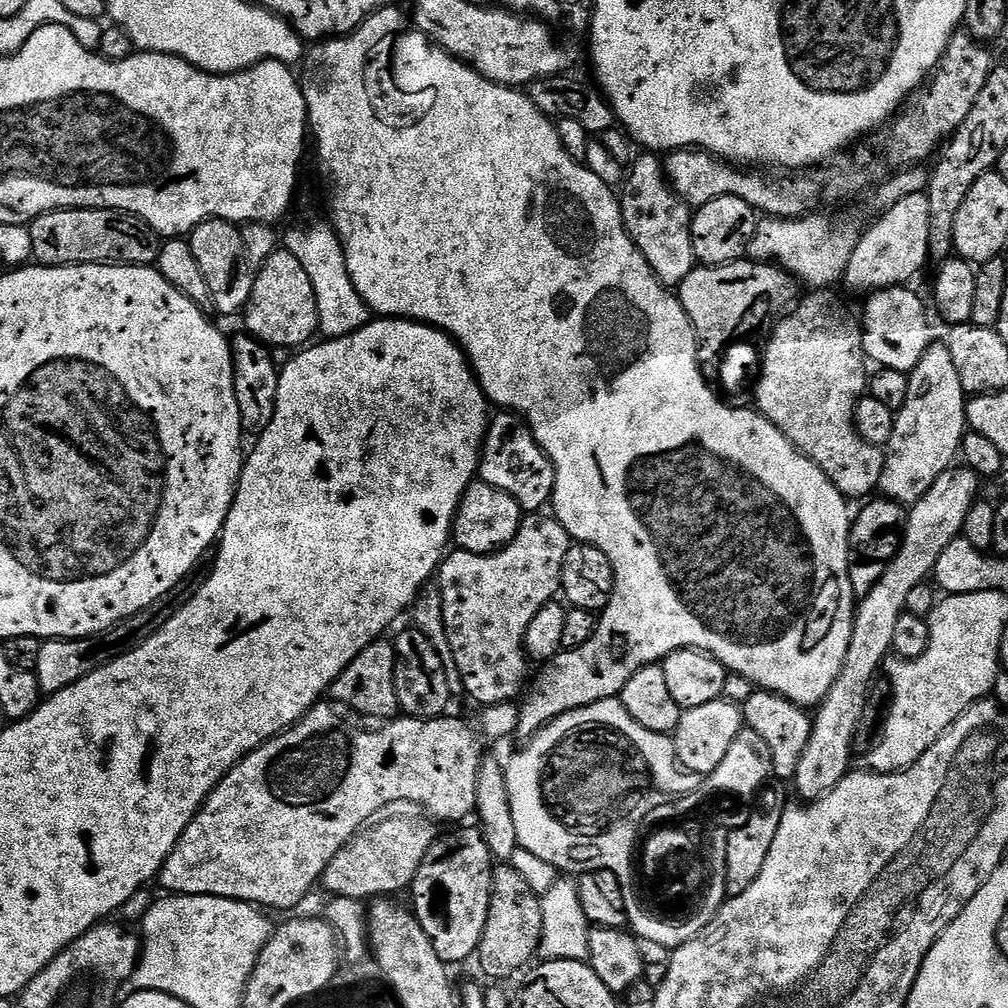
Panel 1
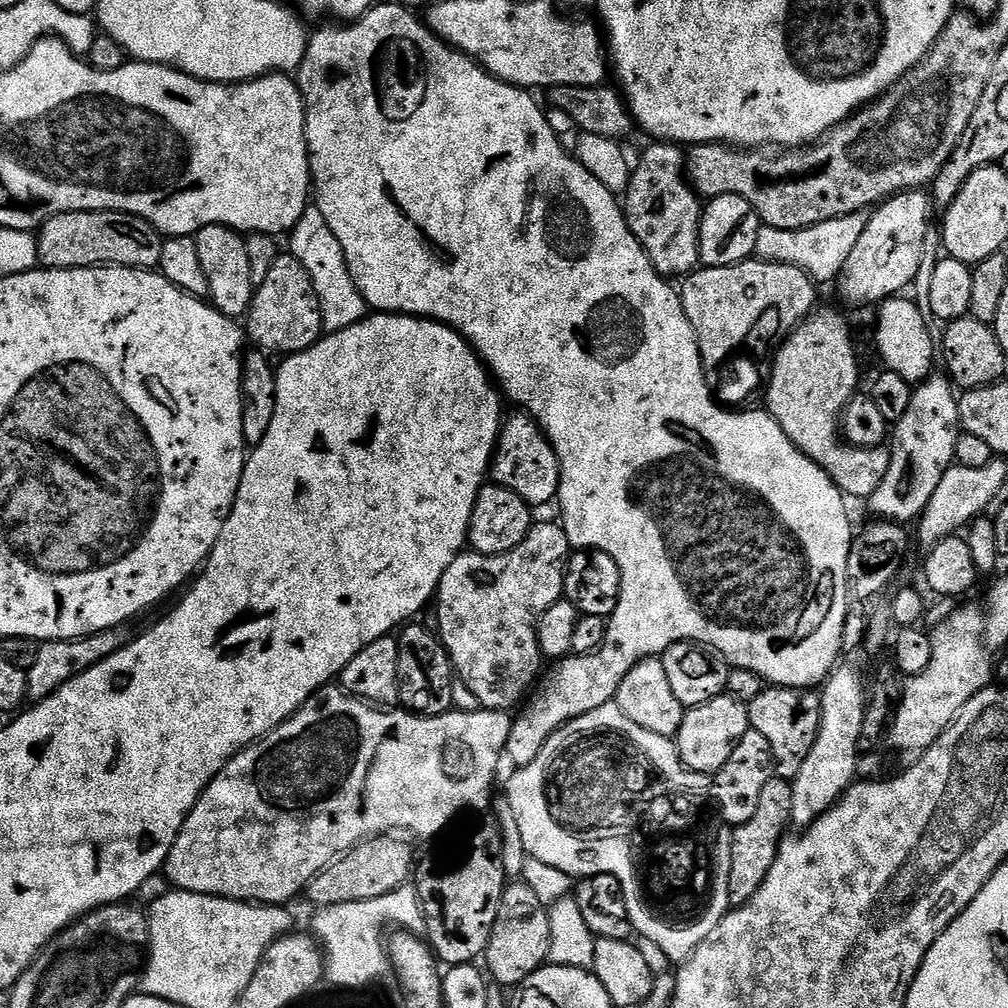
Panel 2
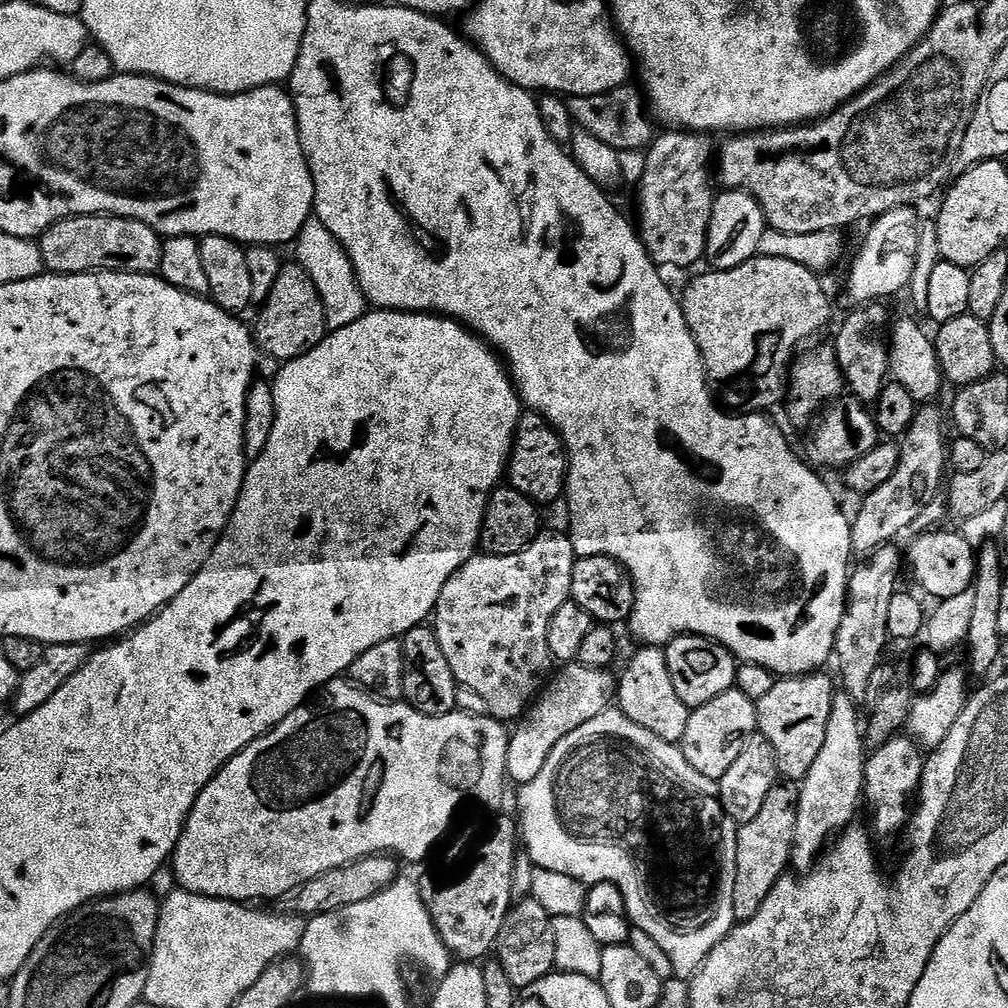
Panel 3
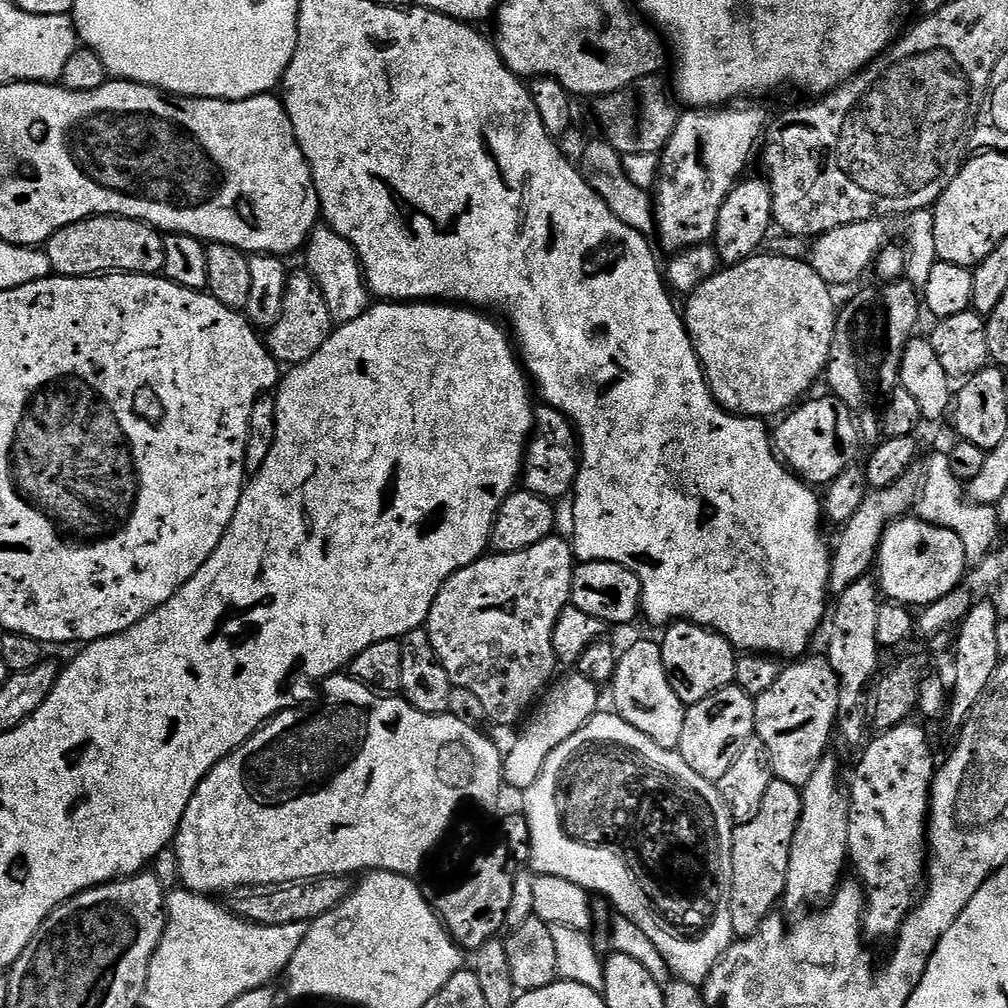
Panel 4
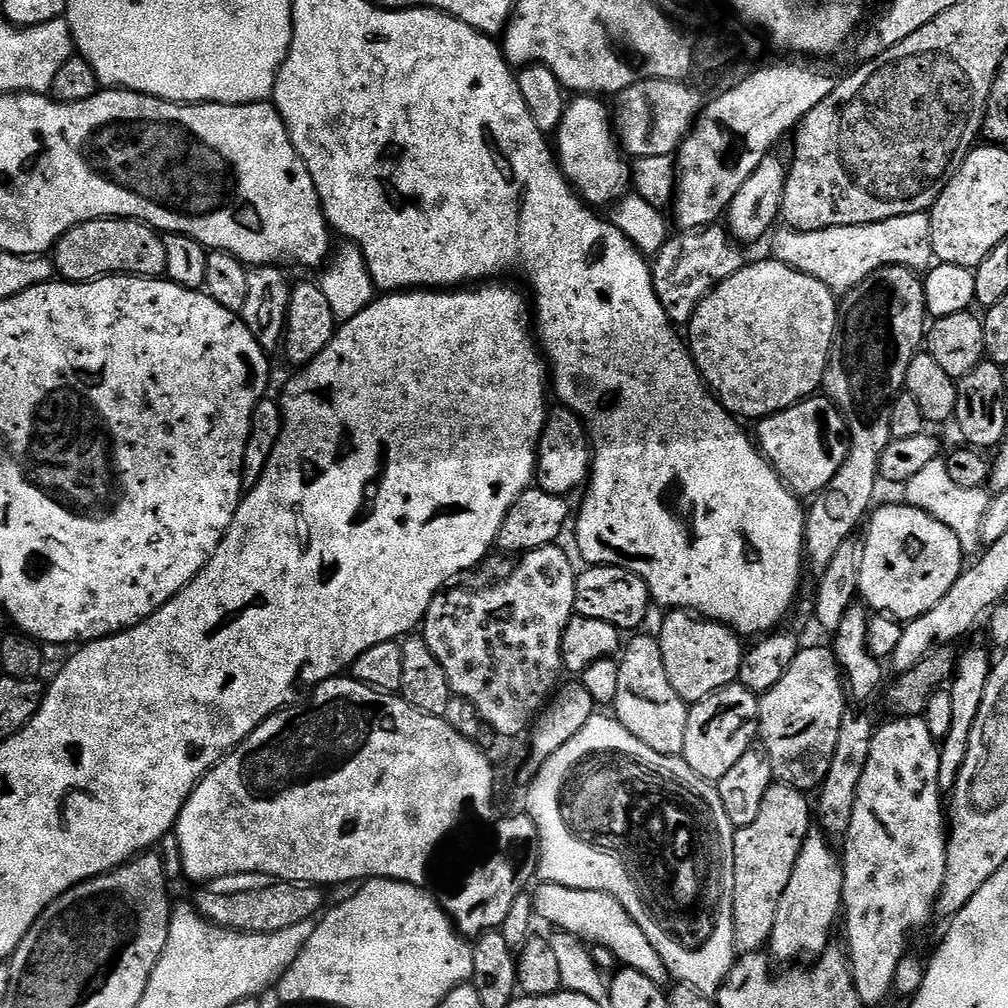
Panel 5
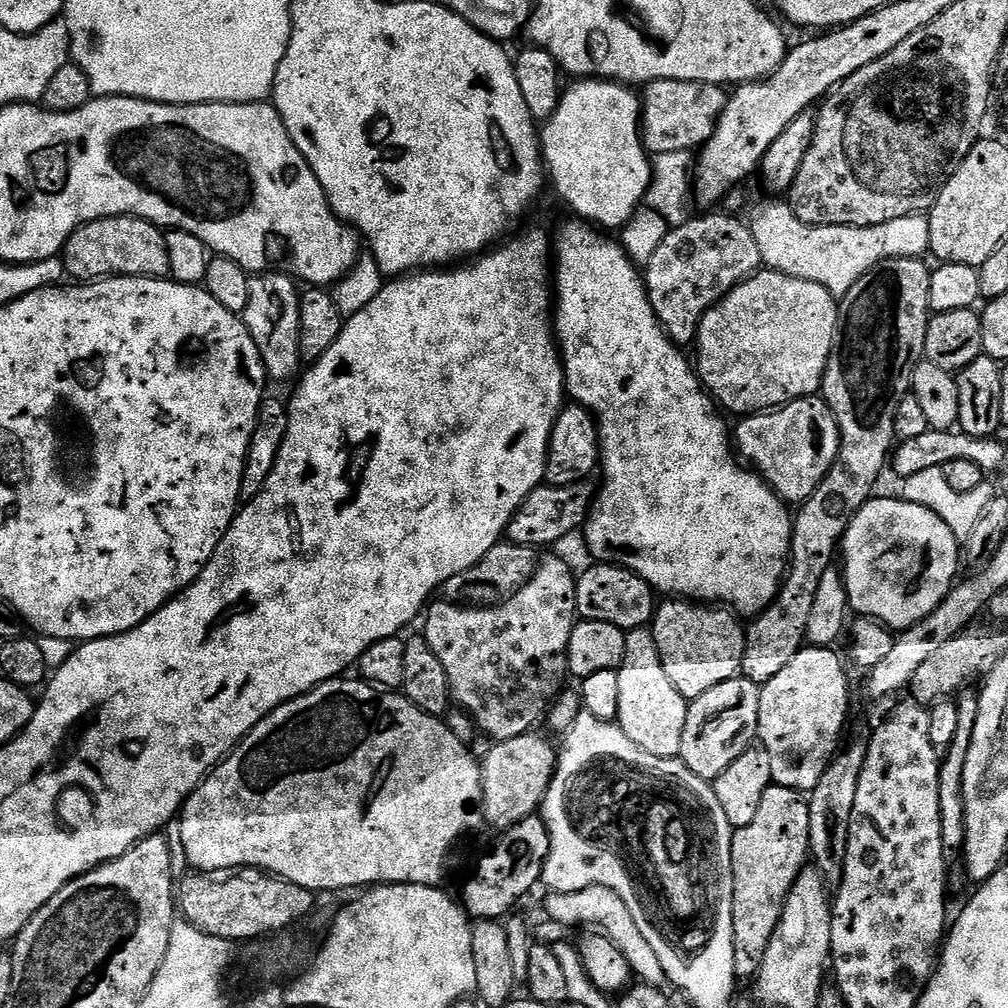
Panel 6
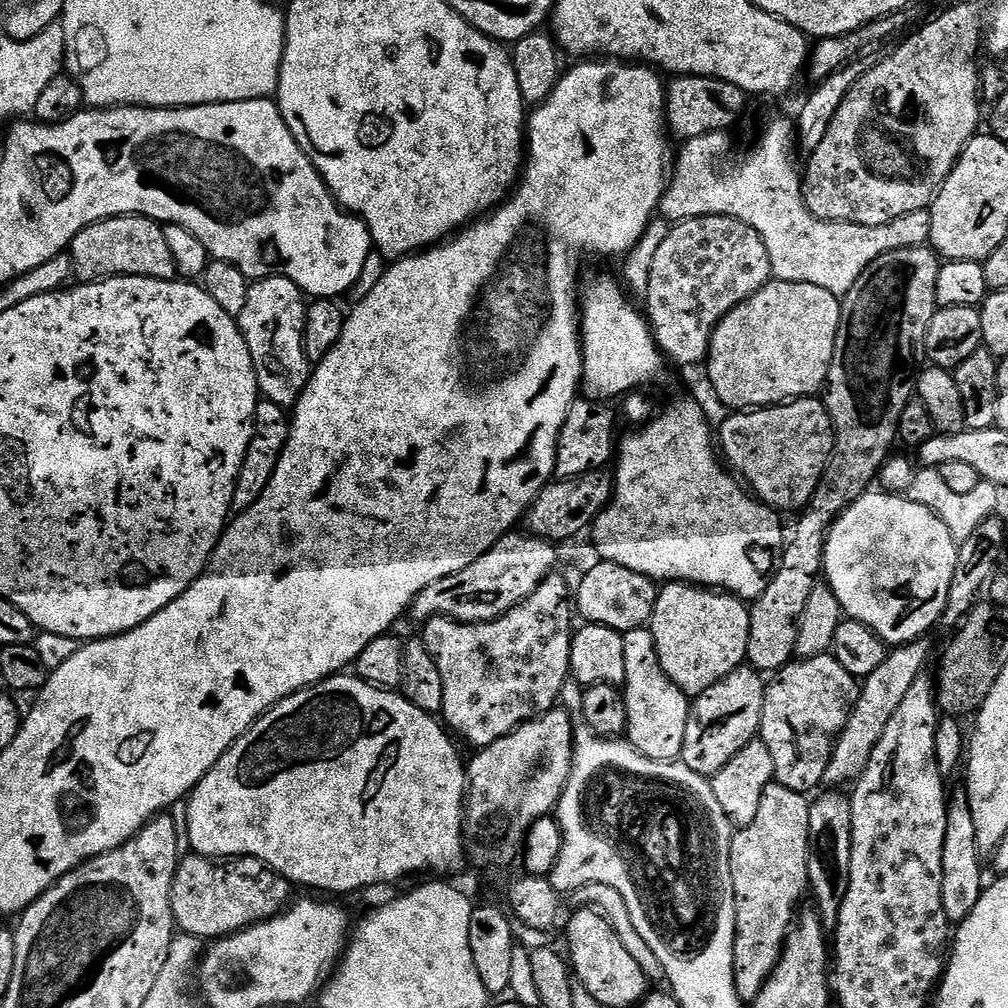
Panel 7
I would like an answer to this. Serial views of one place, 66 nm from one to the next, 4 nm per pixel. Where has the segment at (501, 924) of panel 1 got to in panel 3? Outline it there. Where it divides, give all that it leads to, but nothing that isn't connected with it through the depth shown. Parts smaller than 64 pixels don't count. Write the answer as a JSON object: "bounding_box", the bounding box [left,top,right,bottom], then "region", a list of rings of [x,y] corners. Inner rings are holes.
{"bounding_box":[494,898,556,990],"region":[[[524,898],[513,903],[504,920],[502,930],[496,939],[494,956],[500,961],[506,978],[510,978],[517,990],[551,976],[556,968],[552,919],[553,917],[546,914],[546,910],[542,910],[542,906],[538,906],[536,900]]]}

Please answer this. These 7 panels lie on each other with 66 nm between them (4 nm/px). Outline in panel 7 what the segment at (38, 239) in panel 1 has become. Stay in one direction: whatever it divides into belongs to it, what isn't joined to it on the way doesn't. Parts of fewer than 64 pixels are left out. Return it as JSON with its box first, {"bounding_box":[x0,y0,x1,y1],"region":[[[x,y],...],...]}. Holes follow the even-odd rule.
{"bounding_box":[70,216,178,282],"region":[[[115,216],[86,226],[70,245],[72,271],[80,282],[109,280],[111,276],[141,276],[175,280],[178,273],[163,227],[145,216]]]}

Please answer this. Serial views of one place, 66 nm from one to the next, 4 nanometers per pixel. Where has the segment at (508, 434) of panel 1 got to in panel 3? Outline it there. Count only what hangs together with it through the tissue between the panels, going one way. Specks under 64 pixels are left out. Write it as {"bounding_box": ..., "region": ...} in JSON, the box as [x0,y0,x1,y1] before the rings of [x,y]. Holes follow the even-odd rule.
{"bounding_box":[507,411,568,506],"region":[[[525,411],[516,427],[512,453],[508,456],[507,483],[538,506],[552,504],[565,495],[568,487],[568,452],[555,428],[538,412]]]}

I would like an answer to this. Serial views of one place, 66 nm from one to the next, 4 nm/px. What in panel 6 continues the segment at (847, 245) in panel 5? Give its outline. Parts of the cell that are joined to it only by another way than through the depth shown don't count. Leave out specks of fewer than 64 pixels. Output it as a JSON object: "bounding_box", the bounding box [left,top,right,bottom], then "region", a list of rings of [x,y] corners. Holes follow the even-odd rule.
{"bounding_box":[750,198,930,298],"region":[[[768,198],[765,204],[760,204],[752,212],[750,227],[760,251],[760,259],[773,272],[781,272],[794,278],[802,278],[806,282],[814,282],[825,288],[830,295],[843,298],[862,278],[862,274],[869,272],[878,262],[893,260],[894,258],[920,258],[929,251],[930,226],[927,215],[917,214],[906,218],[894,218],[885,224],[870,226],[869,228],[851,228],[851,226],[812,226],[802,222],[794,214],[791,204],[780,198]]]}

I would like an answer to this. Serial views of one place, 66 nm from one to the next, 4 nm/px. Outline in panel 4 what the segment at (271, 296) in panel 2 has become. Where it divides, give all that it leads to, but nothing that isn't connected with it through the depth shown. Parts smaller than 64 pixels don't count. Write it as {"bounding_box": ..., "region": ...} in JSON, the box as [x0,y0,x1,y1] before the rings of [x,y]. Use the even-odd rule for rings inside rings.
{"bounding_box":[266,270,333,366],"region":[[[307,270],[293,271],[286,282],[282,314],[276,325],[266,332],[269,352],[281,365],[295,366],[306,362],[306,358],[318,354],[318,350],[330,339],[333,331],[330,309],[318,282]]]}

